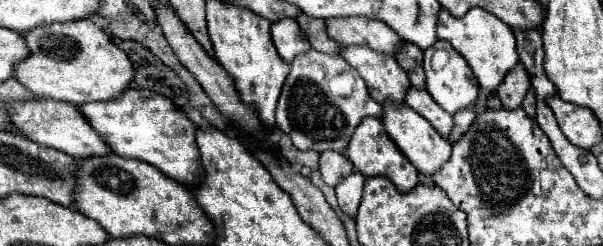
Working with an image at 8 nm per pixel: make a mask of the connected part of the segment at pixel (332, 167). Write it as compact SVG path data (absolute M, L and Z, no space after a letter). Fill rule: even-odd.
M325 151L321 153L321 161L319 161L319 171L323 175L323 181L329 187L337 187L341 179L345 179L349 173L355 171L353 163L343 157L341 153L333 153L333 151Z

